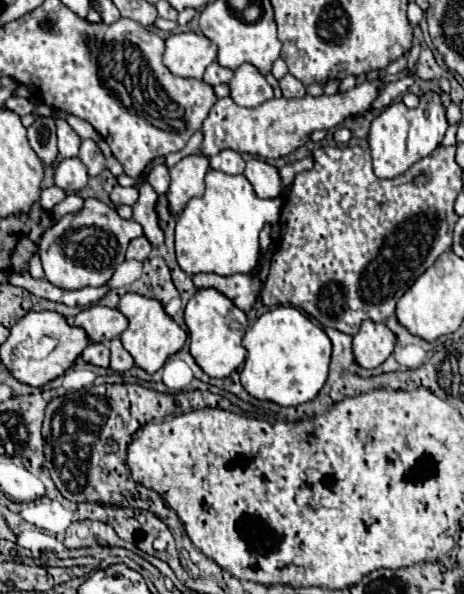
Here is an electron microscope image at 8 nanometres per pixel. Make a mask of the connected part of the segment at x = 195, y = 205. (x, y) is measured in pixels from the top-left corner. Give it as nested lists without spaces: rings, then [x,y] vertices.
[[[210,169],[206,191],[182,209],[176,223],[176,259],[188,275],[250,273],[260,257],[258,233],[266,223],[278,223],[282,199],[260,199],[244,175],[226,175]]]

